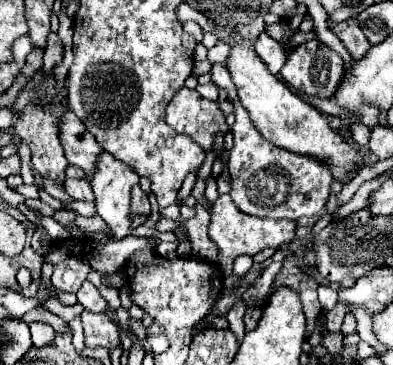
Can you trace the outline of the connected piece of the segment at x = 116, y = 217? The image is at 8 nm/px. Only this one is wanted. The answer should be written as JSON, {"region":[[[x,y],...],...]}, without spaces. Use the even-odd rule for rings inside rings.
{"region":[[[102,151],[96,159],[96,167],[94,167],[94,175],[90,179],[92,191],[96,195],[96,213],[108,223],[108,227],[112,229],[116,239],[122,239],[126,235],[130,235],[130,189],[132,185],[138,183],[138,175],[132,167],[120,163],[118,159],[114,159],[112,155],[108,155],[106,151]]]}

